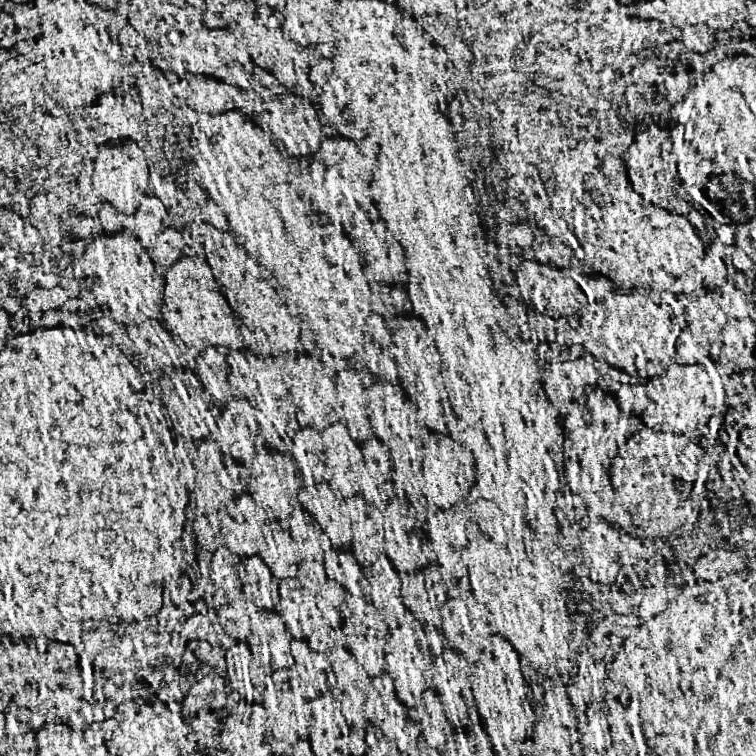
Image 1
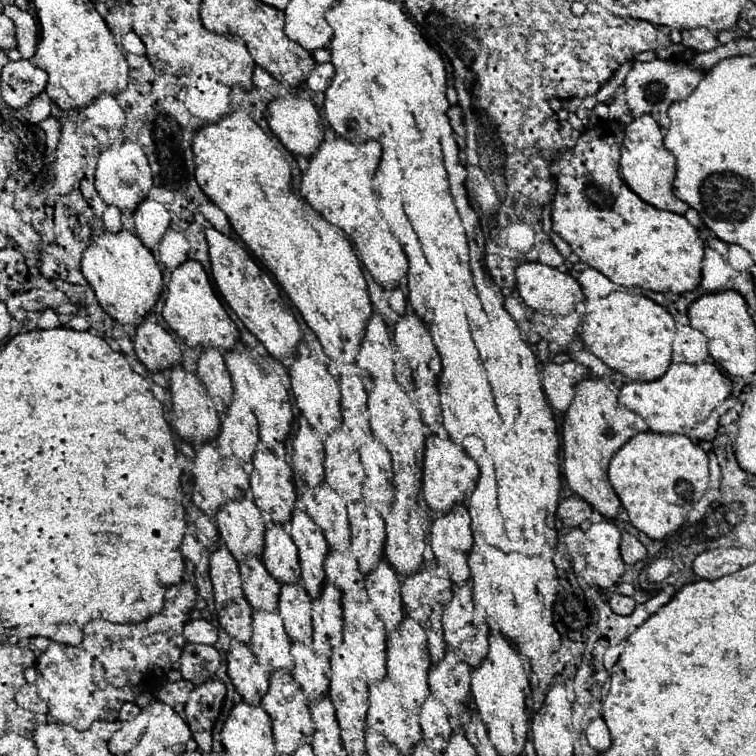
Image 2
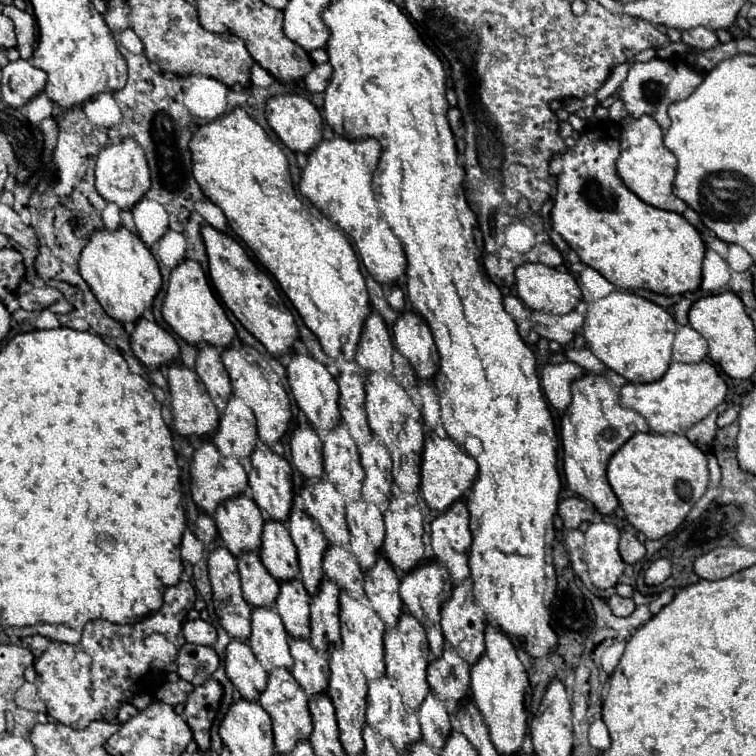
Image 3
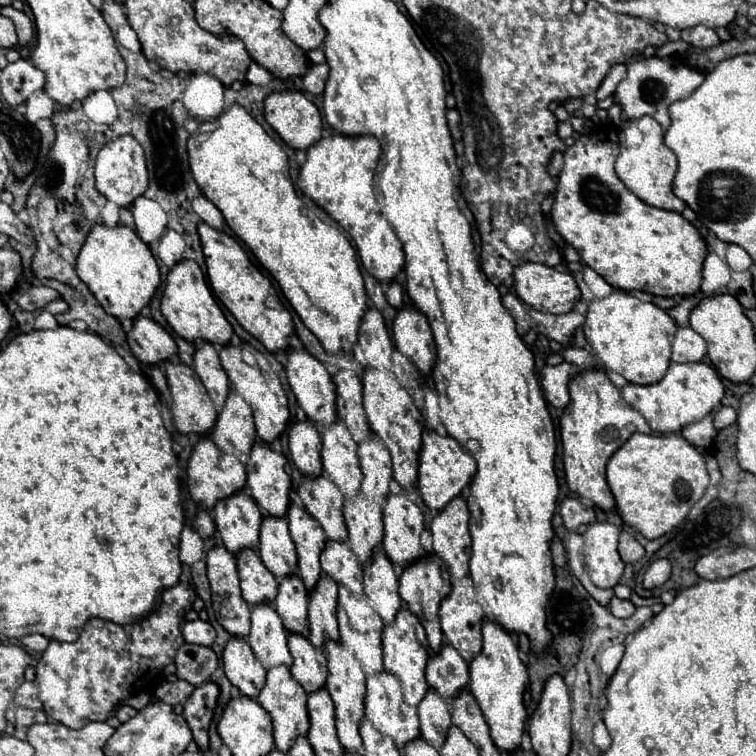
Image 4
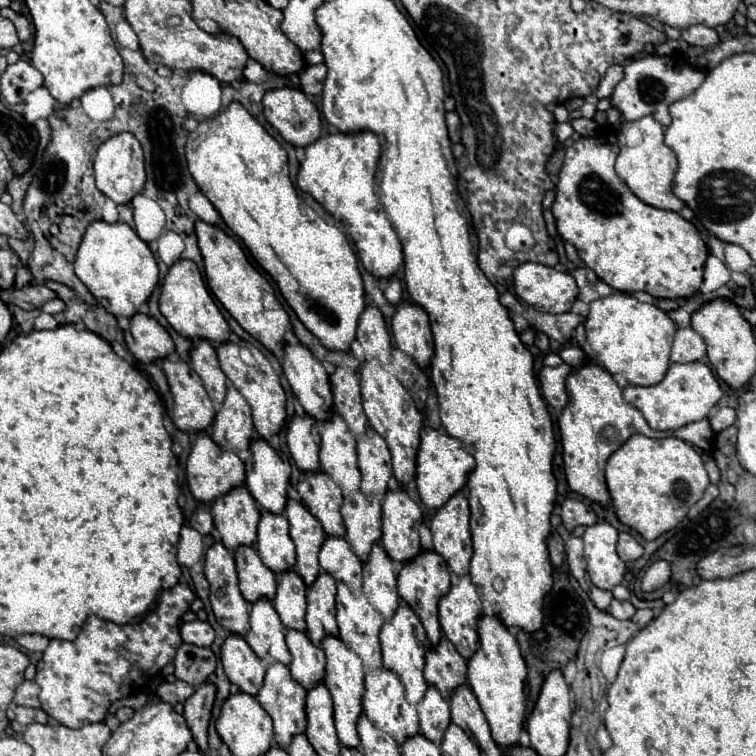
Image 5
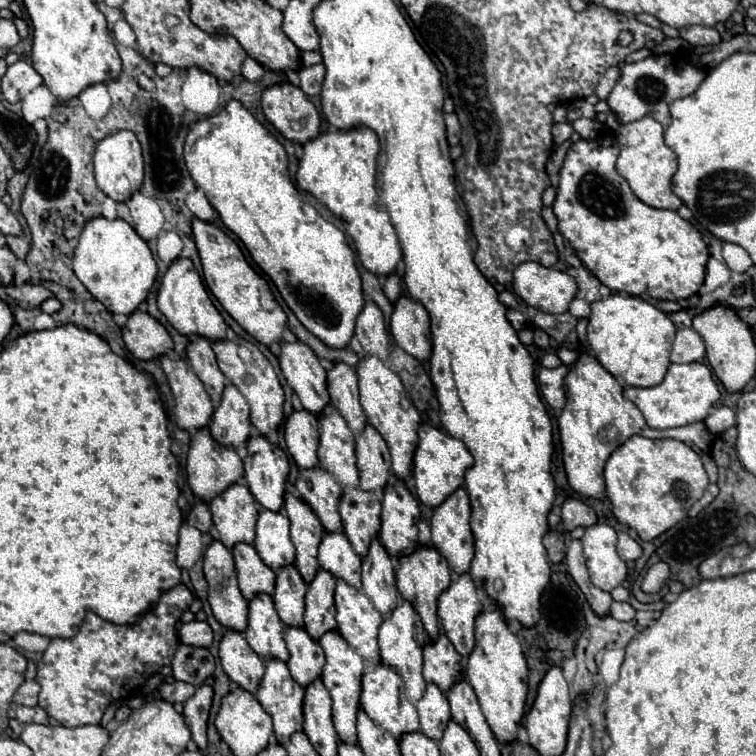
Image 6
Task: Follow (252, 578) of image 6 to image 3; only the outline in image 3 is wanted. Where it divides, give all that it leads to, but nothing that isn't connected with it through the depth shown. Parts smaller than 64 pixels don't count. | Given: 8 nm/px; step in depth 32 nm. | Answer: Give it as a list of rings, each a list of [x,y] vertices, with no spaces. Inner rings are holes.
[[[240,552],[238,570],[242,582],[242,596],[248,604],[272,604],[278,596],[278,580],[264,568],[258,552]]]

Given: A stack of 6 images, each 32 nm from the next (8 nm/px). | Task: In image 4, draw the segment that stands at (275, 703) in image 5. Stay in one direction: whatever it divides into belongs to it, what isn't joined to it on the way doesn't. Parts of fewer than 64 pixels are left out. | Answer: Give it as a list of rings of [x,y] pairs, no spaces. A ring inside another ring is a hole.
[[[278,664],[278,666],[274,666],[274,668],[268,670],[268,674],[266,674],[266,682],[264,682],[264,688],[260,690],[260,694],[258,694],[256,700],[258,700],[258,702],[262,704],[262,708],[272,716],[276,748],[280,748],[280,750],[288,750],[296,736],[308,732],[306,698],[308,698],[308,692],[306,692],[306,690],[304,690],[304,688],[292,678],[288,666]]]

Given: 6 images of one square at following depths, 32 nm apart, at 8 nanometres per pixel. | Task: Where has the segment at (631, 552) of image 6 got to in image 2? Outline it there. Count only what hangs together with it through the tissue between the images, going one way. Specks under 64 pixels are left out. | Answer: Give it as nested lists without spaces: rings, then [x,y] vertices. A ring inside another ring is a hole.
[[[622,532],[622,540],[620,540],[620,556],[626,564],[634,564],[640,558],[644,558],[646,554],[646,546],[632,534]]]

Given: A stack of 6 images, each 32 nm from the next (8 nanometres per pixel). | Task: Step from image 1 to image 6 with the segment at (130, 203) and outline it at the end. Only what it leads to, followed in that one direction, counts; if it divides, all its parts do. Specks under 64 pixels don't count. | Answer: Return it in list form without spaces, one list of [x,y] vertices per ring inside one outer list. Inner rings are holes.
[[[122,130],[122,132],[108,134],[104,140],[100,140],[94,152],[94,172],[96,172],[98,188],[106,192],[110,198],[114,198],[116,202],[126,200],[136,190],[140,190],[144,178],[144,162],[142,162],[142,150],[136,134],[130,130]]]

